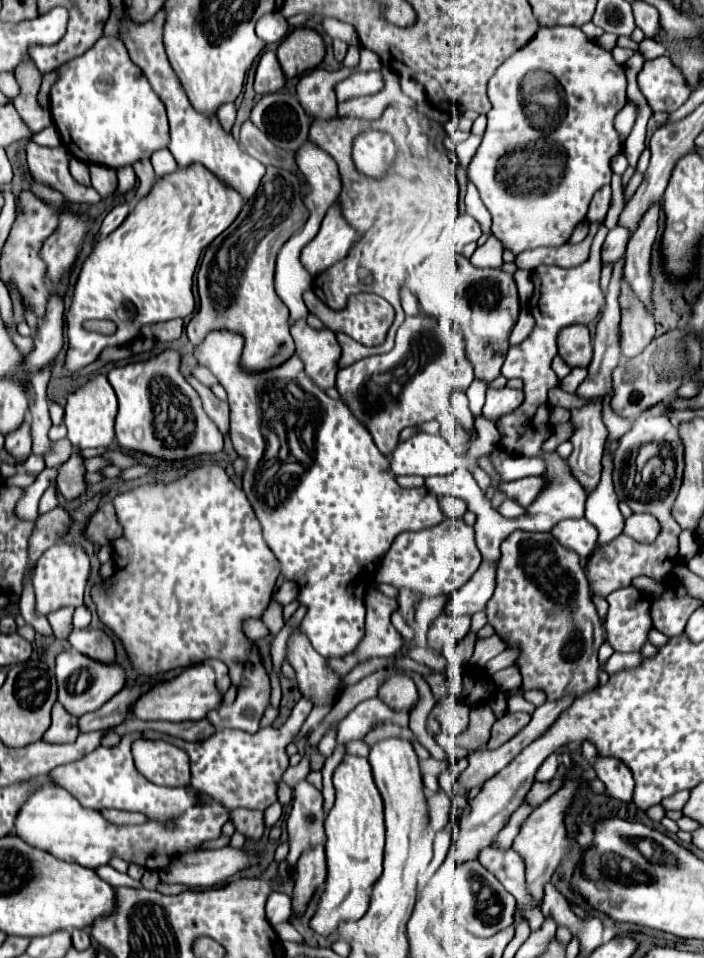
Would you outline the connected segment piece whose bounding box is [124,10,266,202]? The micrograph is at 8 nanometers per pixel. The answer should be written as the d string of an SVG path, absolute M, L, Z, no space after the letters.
M160 10L150 22L146 22L142 26L130 24L128 16L124 14L124 44L130 52L130 58L134 64L138 64L142 68L150 86L156 90L156 94L160 96L160 100L164 102L164 106L168 110L168 120L170 120L168 150L176 158L180 170L188 168L192 164L202 164L204 168L214 172L222 184L236 190L242 196L242 200L246 202L248 198L254 196L254 190L258 188L258 182L262 180L266 168L262 162L244 154L238 148L236 140L220 128L216 116L206 118L190 106L186 92L182 90L182 86L180 86L180 82L178 82L178 78L176 78L174 70L170 68L170 62L166 58L166 52L162 46L162 24L164 24L164 10Z

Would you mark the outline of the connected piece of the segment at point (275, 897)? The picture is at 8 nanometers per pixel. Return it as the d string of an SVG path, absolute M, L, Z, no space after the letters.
M272 892L266 902L266 918L274 926L278 922L286 922L292 914L292 902L282 892Z

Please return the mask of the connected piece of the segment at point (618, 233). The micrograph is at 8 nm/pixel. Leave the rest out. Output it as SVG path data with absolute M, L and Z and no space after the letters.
M616 226L614 230L610 230L602 246L602 262L616 262L618 258L624 258L628 238L630 238L630 230L622 226Z

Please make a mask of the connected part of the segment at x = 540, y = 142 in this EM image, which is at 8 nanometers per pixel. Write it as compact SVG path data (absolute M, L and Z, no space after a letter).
M576 26L540 28L536 32L536 36L524 48L514 52L496 70L496 74L490 78L490 82L488 82L488 98L492 102L492 110L486 114L488 116L486 134L484 134L482 144L478 146L474 158L472 158L470 166L468 166L468 178L476 184L482 202L486 204L488 212L492 214L492 232L494 232L494 236L506 248L510 248L514 254L520 254L520 252L532 250L532 248L540 248L540 246L560 246L560 244L568 242L568 238L570 238L572 230L576 228L576 224L580 224L586 218L588 204L590 204L594 192L600 190L604 184L610 184L610 178L612 178L610 160L624 150L624 138L614 128L614 118L628 104L626 86L628 86L628 80L626 80L626 74L624 74L624 66L616 64L608 50L602 50L592 40L588 40L584 36L584 32L580 28L576 28Z

